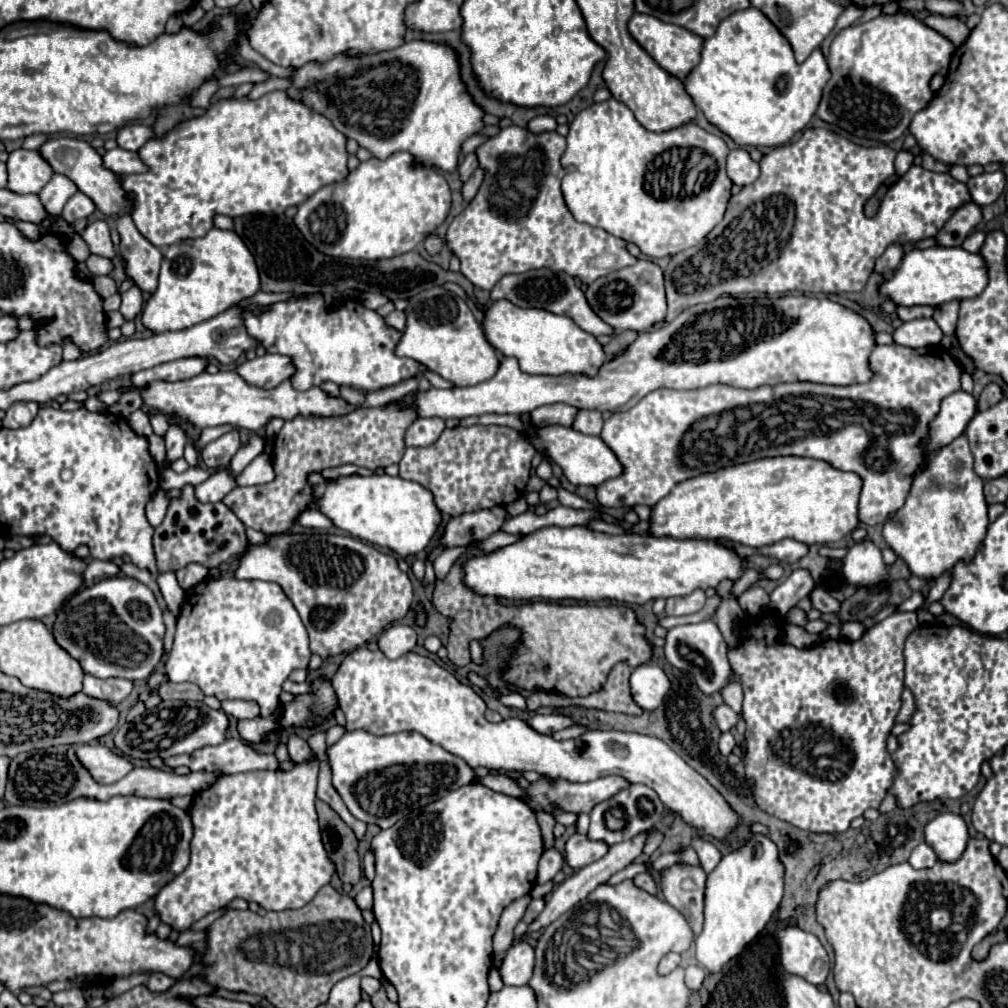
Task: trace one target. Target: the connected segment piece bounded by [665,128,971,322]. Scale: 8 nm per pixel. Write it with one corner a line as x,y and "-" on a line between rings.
807,128
797,142
767,152
759,162
759,180
743,186
739,194
731,196
725,218
697,246
671,258
669,266
665,268
665,290
669,304
665,322
671,322
685,308
701,302
713,302
723,294
737,296
741,292
755,290
765,294
783,294
791,290
837,294
861,290
875,268
875,260
891,242
905,244
937,236
951,214
971,198
967,186
953,180
951,174
937,174
921,166
911,166
907,174
903,174
903,178
887,190
879,212
873,218
867,218
863,214
863,206
875,194
875,190
895,174
893,160
895,150
889,146
865,148
827,128

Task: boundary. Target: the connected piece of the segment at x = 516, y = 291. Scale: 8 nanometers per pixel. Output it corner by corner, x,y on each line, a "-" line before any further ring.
541,268
541,270
531,270
531,272
525,272
525,274
503,276
495,284
495,288
491,290
489,300
491,302
509,300
511,304
515,304
519,308
545,308
547,312
571,318
581,330
585,330
585,332
589,332
593,336
601,336
601,334
611,334
613,332
613,328
609,324
605,324
603,320
599,320
599,316
595,316
595,312
587,304
585,294
581,292
581,288
565,272
553,272
553,270

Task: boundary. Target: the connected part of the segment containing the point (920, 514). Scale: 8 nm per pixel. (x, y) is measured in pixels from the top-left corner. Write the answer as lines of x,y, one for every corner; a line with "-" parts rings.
965,434
933,454
915,474
905,504
883,528
885,542
915,576
933,580
959,560
969,560
975,554
989,526
983,484
985,480
973,470
973,454

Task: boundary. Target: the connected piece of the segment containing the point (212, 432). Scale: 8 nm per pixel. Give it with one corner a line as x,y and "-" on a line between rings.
223,425
218,427
207,427
201,430
201,436
199,440
195,443
196,448
203,448
209,442
219,438
223,434
230,432
233,429
238,429
235,426

